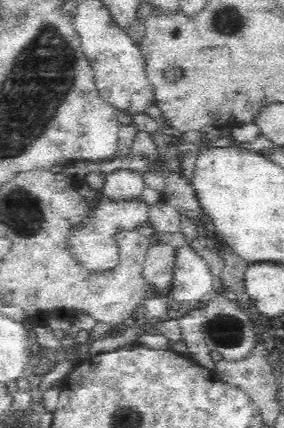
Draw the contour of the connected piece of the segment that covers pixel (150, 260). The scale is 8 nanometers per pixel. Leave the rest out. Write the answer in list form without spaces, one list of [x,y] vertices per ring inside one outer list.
[[[152,244],[143,264],[143,277],[152,284],[161,296],[172,292],[172,278],[175,267],[175,248],[172,244]]]

